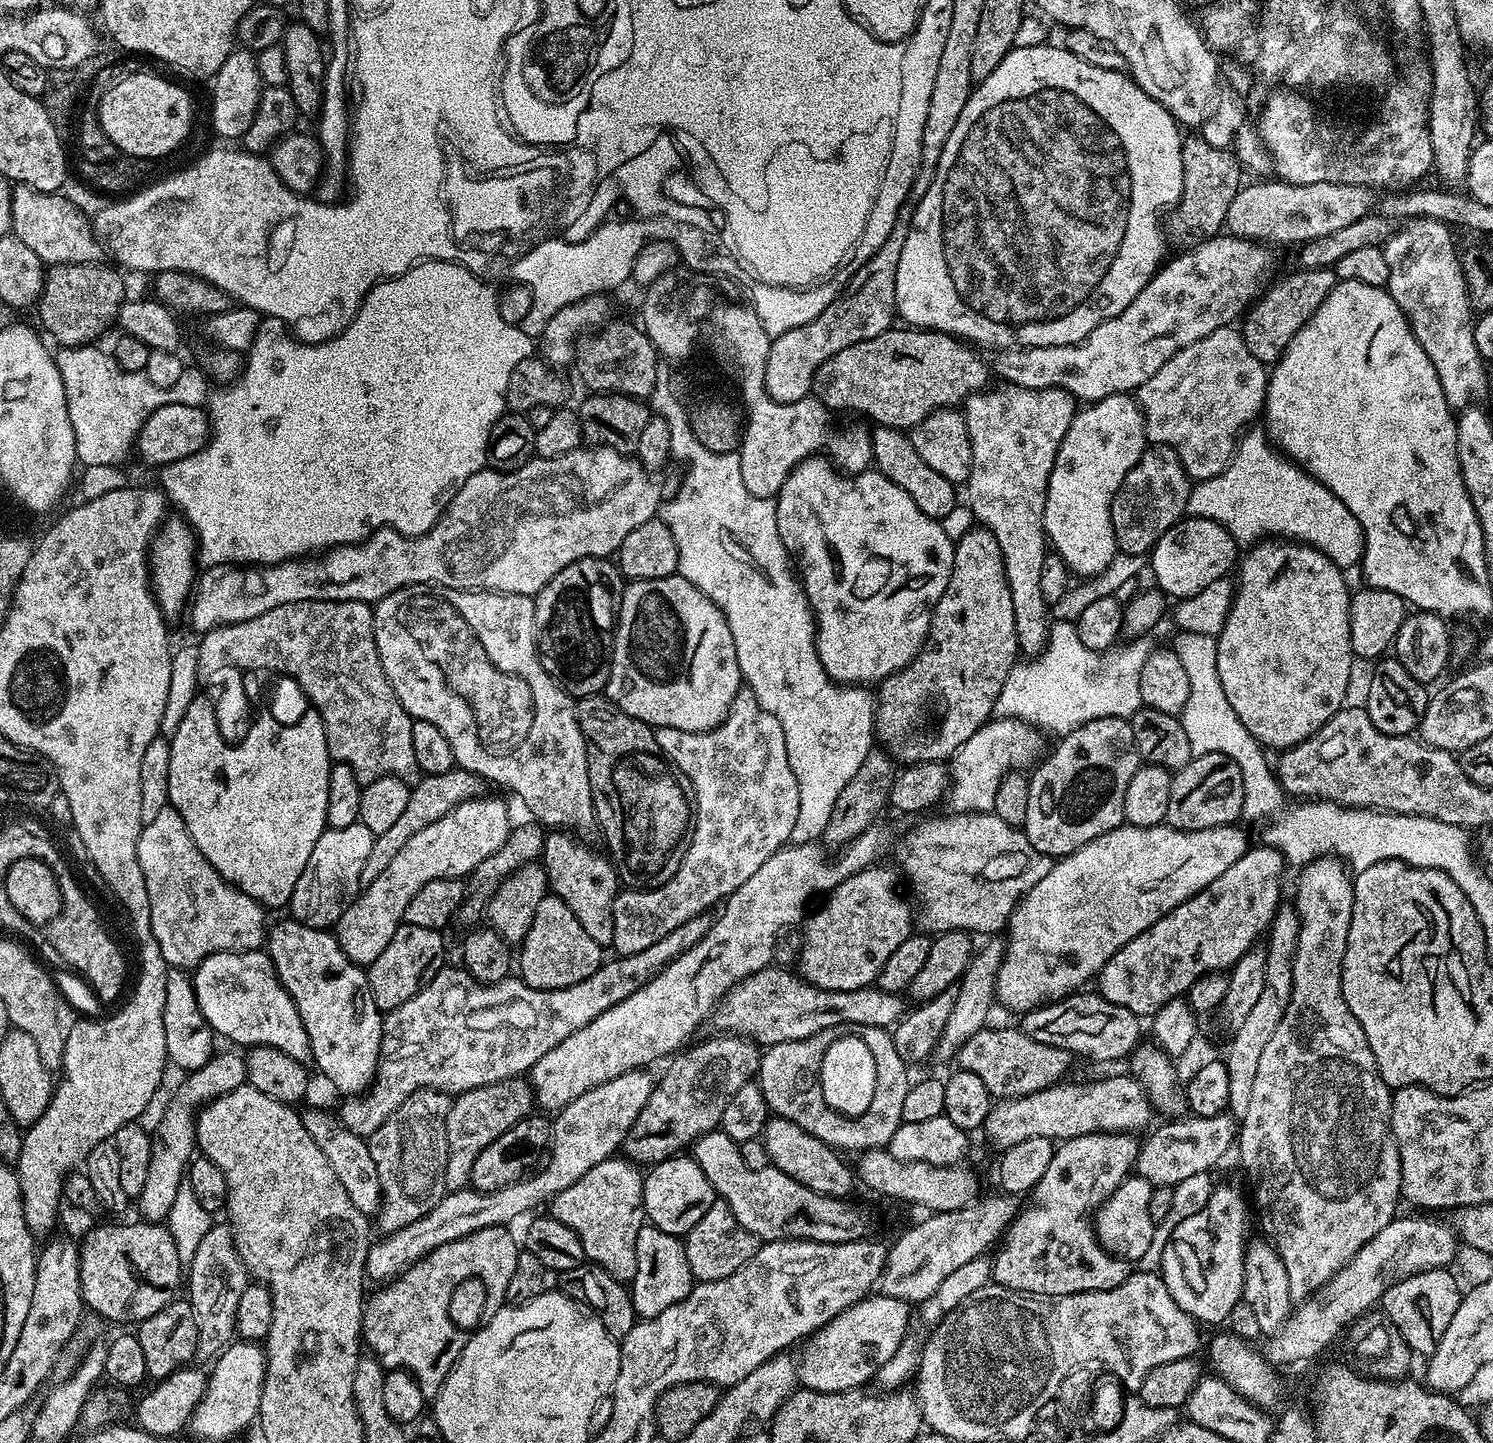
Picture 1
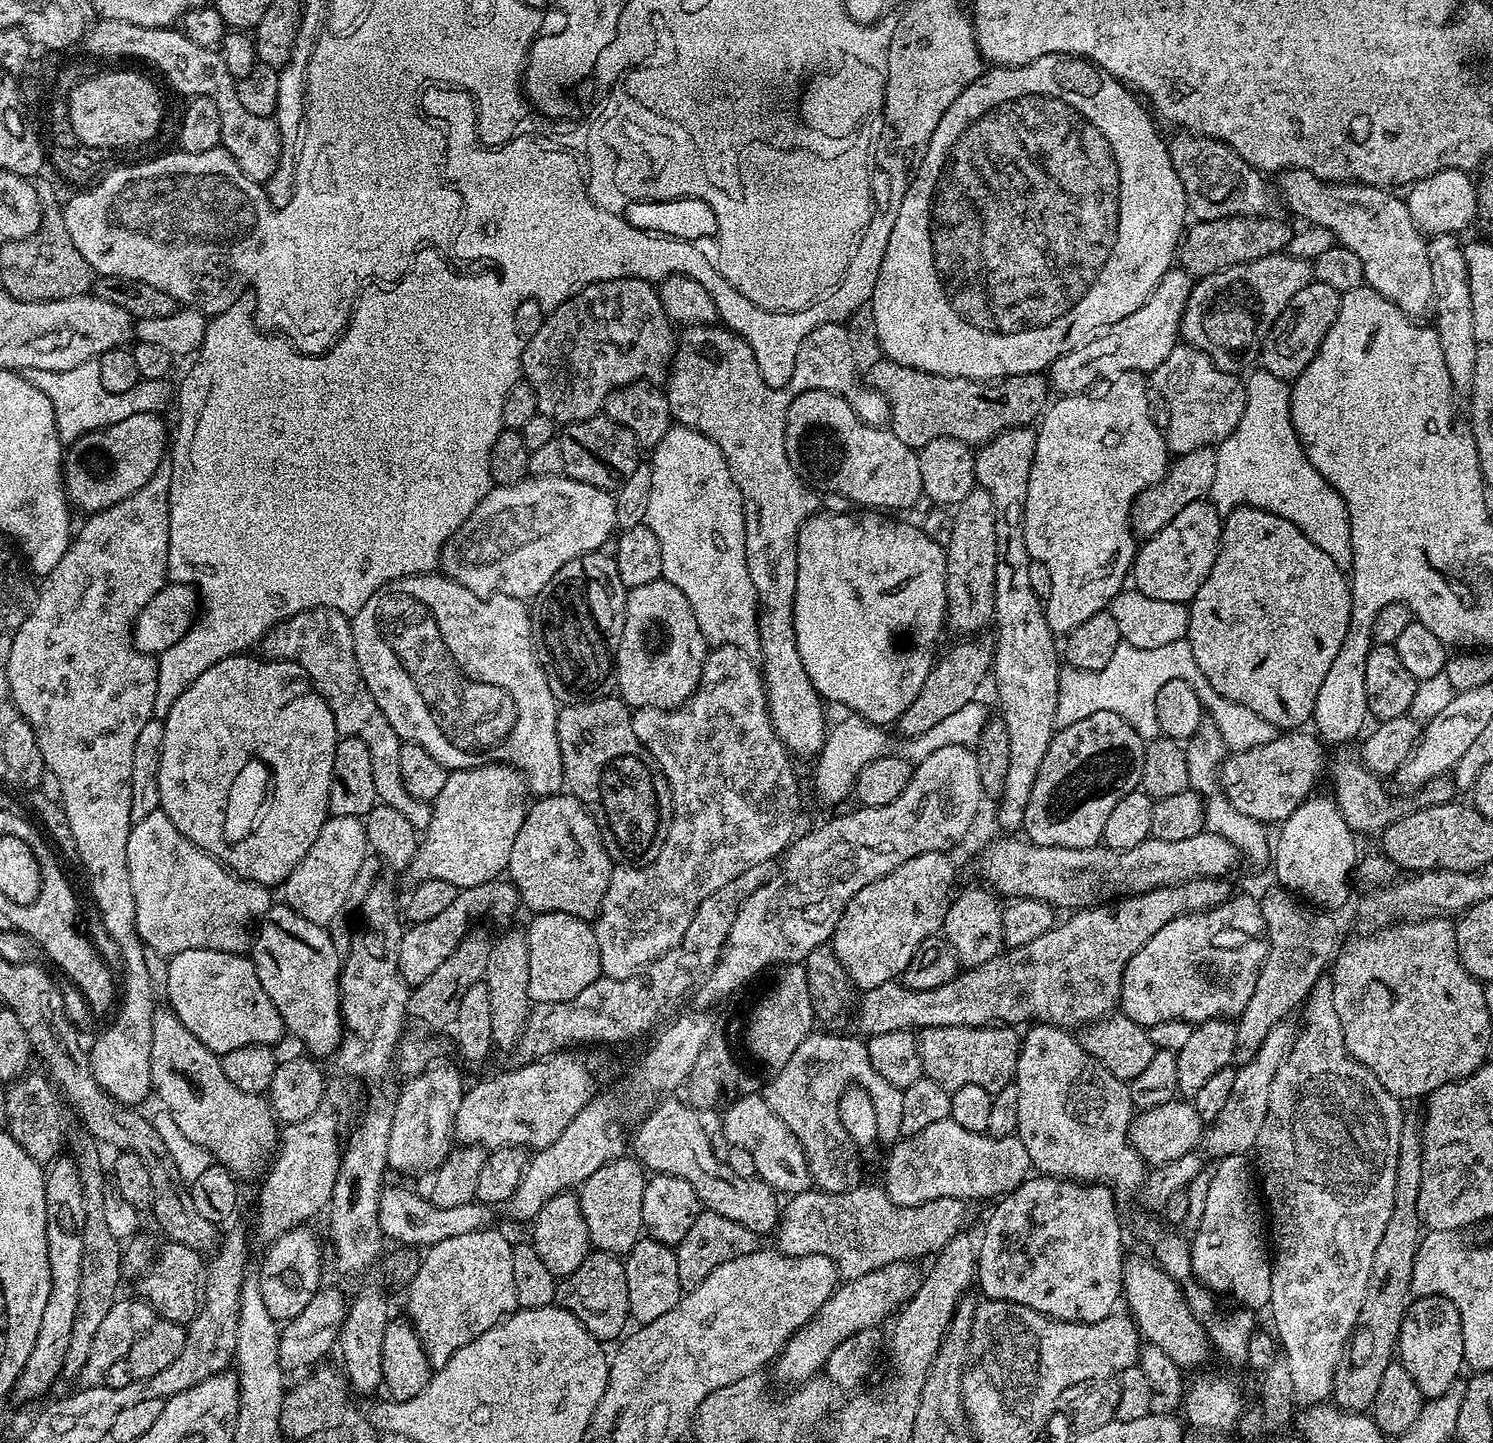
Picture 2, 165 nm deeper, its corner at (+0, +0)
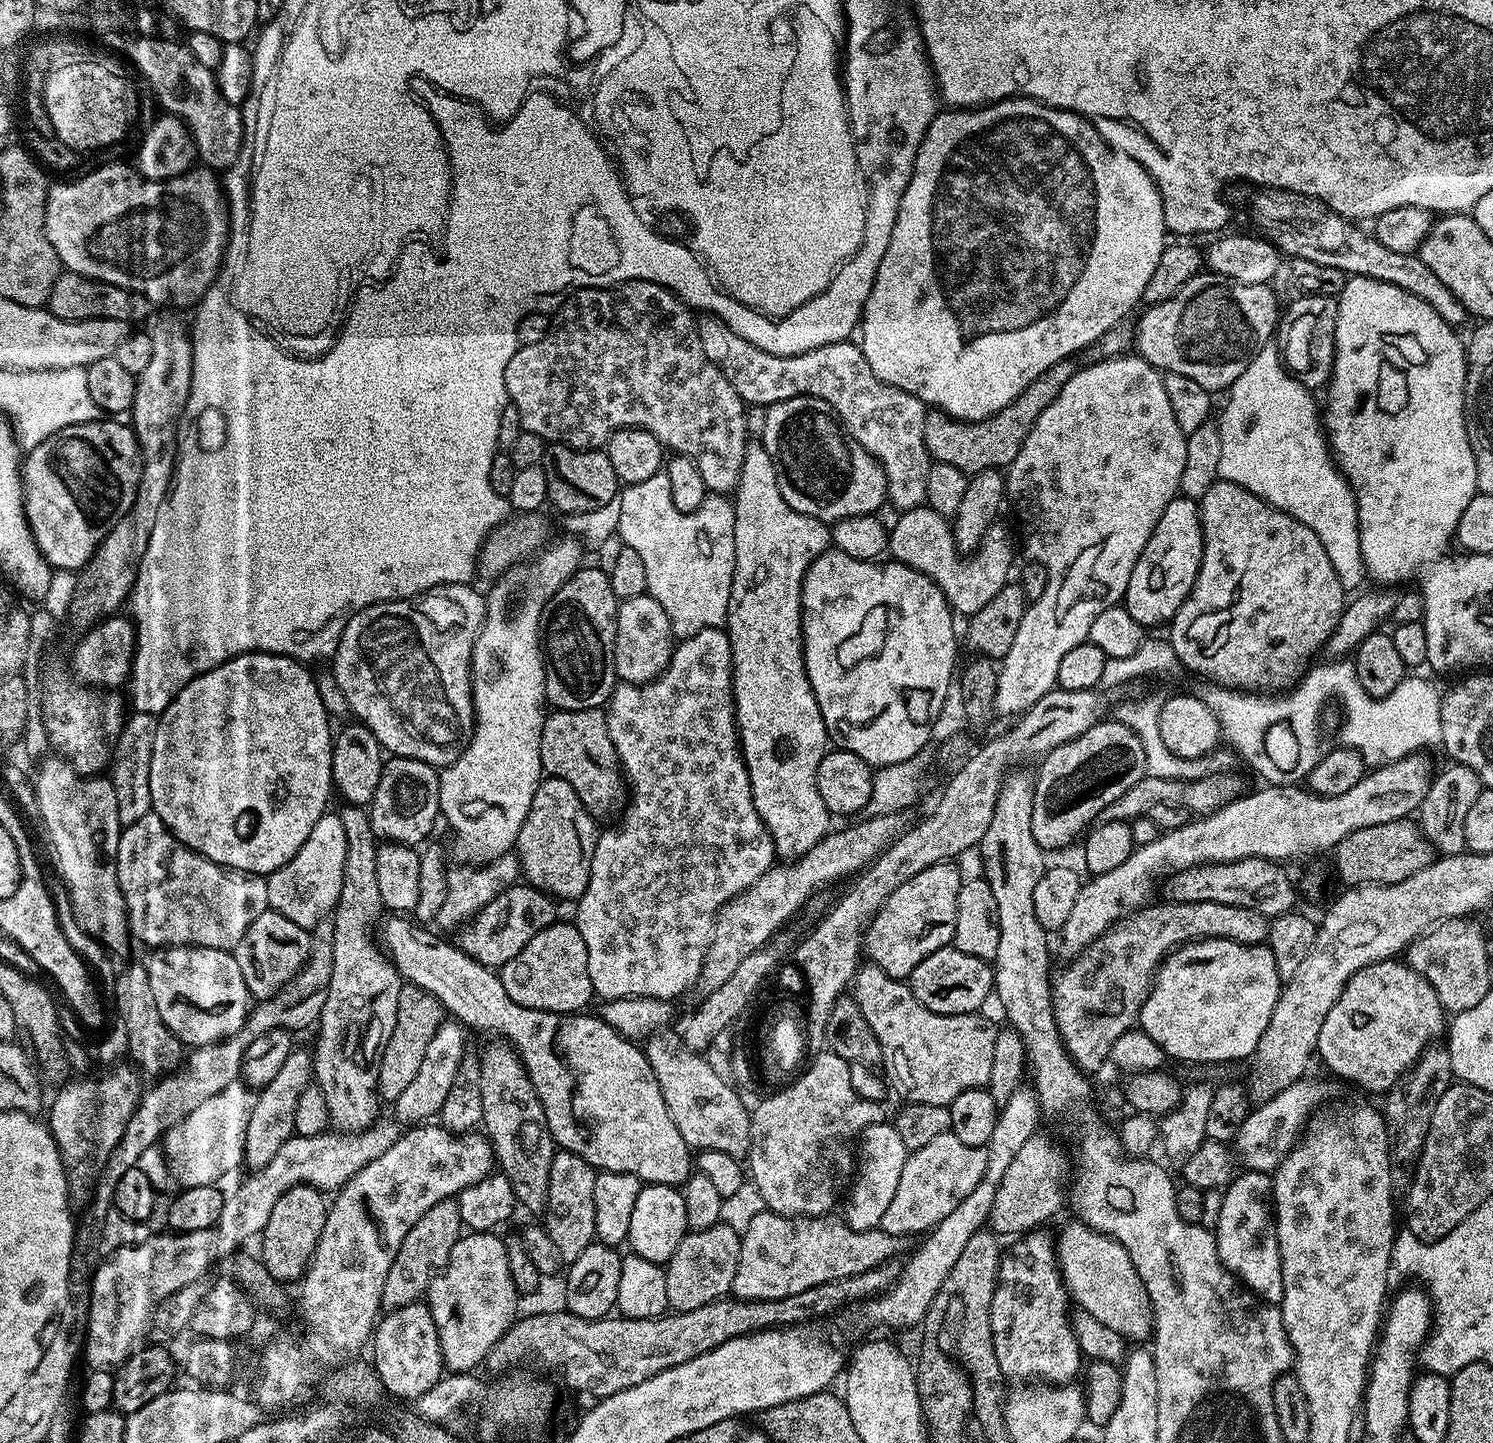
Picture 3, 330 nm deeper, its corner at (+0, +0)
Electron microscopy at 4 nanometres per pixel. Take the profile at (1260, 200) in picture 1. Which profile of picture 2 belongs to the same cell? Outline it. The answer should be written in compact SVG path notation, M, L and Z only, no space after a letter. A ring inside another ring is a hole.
M1275 215L1231 216L1214 221L1195 221L1185 231L1178 245L1178 264L1189 276L1199 278L1220 272L1223 268L1254 262L1275 252L1287 249L1294 235L1284 220L1275 220Z

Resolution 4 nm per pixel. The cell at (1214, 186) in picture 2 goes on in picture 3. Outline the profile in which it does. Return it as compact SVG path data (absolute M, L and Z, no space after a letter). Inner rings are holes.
M1260 188L1257 193L1252 200L1252 220L1285 257L1306 258L1318 262L1318 266L1334 266L1334 270L1342 270L1348 276L1365 276L1378 282L1390 282L1390 286L1402 286L1402 290L1414 294L1414 298L1422 298L1426 306L1434 306L1448 324L1469 323L1470 317L1462 302L1450 294L1449 288L1426 262L1422 262L1419 254L1386 250L1371 231L1364 229L1363 232L1359 223L1342 218L1313 196L1288 192L1284 188Z

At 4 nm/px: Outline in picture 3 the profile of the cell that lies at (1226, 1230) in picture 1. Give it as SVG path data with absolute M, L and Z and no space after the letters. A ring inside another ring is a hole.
M1241 1171L1233 1177L1232 1183L1223 1189L1222 1208L1218 1215L1218 1222L1215 1226L1216 1245L1218 1246L1218 1258L1222 1258L1222 1262L1226 1266L1226 1270L1230 1270L1236 1275L1237 1280L1244 1285L1250 1292L1256 1293L1260 1299L1265 1300L1268 1304L1279 1305L1282 1302L1282 1258L1278 1250L1278 1238L1276 1237L1276 1217L1274 1215L1273 1205L1270 1203L1272 1198L1272 1176L1267 1172Z

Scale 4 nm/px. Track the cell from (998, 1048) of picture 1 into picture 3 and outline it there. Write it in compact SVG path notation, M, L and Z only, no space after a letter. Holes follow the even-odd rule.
M871 962L857 968L850 992L877 1036L883 1059L892 1067L892 1076L900 1083L907 1103L947 1106L958 1094L990 1082L994 1040L1000 1028L983 1011L947 1016L926 1010L903 979L886 974Z

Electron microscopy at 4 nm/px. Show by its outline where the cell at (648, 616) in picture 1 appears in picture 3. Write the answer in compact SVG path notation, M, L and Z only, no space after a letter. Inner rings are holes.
M647 594L619 601L616 609L614 662L617 677L626 684L647 684L664 672L670 662L674 637L670 618L658 601Z

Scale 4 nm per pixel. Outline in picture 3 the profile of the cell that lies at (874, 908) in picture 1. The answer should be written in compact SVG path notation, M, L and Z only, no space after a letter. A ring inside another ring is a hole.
M952 862L930 866L922 870L922 874L914 874L910 882L902 882L902 886L898 886L898 890L886 898L864 931L863 951L871 963L879 966L886 974L907 978L914 966L922 962L922 958L952 944L962 883L962 875L956 866Z

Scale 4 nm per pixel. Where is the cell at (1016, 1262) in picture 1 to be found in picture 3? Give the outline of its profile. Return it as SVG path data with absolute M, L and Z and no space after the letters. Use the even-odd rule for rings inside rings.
M1048 1230L1023 1233L1001 1255L994 1302L990 1302L990 1330L1004 1377L1033 1376L1033 1381L1059 1386L1077 1379L1082 1353L1072 1329L1070 1297L1060 1275L1054 1236L1044 1231Z

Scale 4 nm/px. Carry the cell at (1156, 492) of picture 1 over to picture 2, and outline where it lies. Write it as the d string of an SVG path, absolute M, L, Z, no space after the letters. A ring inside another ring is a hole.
M1200 447L1190 454L1173 459L1164 477L1154 486L1144 488L1132 504L1133 535L1140 540L1148 539L1172 522L1175 515L1190 502L1205 499L1212 491L1216 470L1217 454L1213 447Z

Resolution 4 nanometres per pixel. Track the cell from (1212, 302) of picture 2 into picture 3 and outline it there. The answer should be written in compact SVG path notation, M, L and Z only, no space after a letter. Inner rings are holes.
M1201 270L1196 273L1194 278L1190 278L1180 287L1178 294L1174 294L1166 302L1154 304L1145 307L1143 310L1144 317L1140 320L1140 325L1136 328L1136 336L1134 332L1134 348L1139 355L1144 357L1146 362L1150 362L1155 368L1160 369L1161 373L1173 372L1174 374L1182 374L1186 378L1190 378L1194 382L1198 382L1198 386L1202 386L1209 394L1223 393L1231 388L1232 384L1242 374L1242 370L1246 370L1246 366L1250 366L1250 362L1258 354L1258 350L1262 350L1277 335L1278 321L1282 315L1282 304L1276 301L1276 292L1274 287L1268 284L1260 285L1244 285L1242 282L1231 280L1230 277L1224 277L1211 270Z

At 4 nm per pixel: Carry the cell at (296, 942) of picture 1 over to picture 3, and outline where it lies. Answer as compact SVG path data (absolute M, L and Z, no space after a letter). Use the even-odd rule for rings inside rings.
M271 910L258 914L258 918L250 922L250 930L242 934L242 942L238 942L234 950L238 970L242 970L242 978L246 978L250 994L257 1001L262 1001L286 986L286 982L294 979L308 963L311 941L311 931L298 926L298 922L290 922L290 918Z

